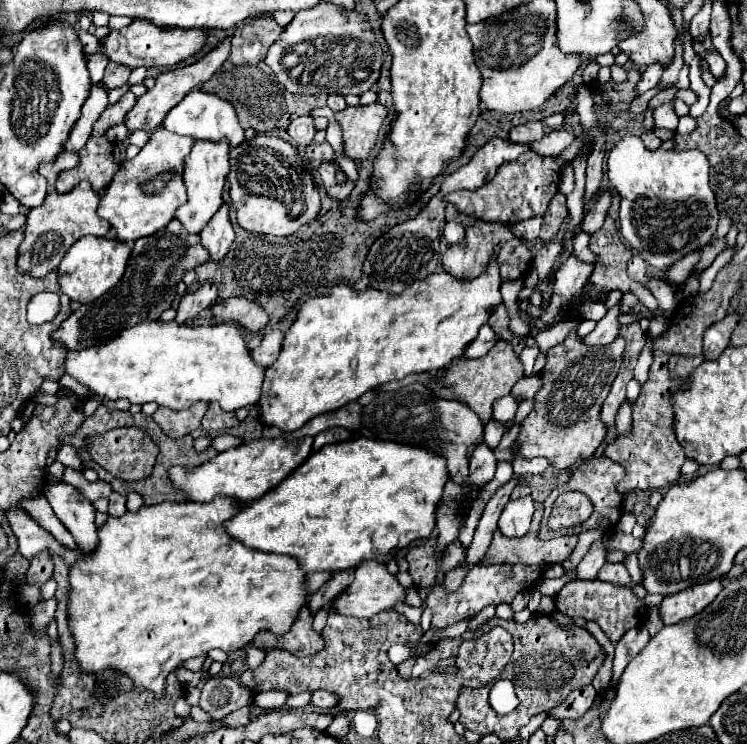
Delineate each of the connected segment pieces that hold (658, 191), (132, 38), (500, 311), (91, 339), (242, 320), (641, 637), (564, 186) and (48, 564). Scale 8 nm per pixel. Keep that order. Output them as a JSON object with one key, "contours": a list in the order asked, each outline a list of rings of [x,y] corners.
{"contours":[[[[640,137],[620,139],[608,155],[608,179],[620,193],[620,233],[654,269],[668,269],[684,255],[710,243],[720,211],[710,189],[708,159],[698,149],[650,151]]],[[[134,19],[132,25],[124,27],[124,31],[112,31],[102,41],[102,51],[108,55],[110,61],[128,65],[128,67],[172,67],[178,65],[192,55],[200,53],[206,43],[208,33],[202,29],[164,29],[152,25],[152,21]]],[[[498,305],[498,307],[496,307],[496,311],[492,313],[488,325],[496,331],[496,335],[498,335],[500,339],[510,339],[510,331],[508,331],[508,313],[506,313],[504,305]]],[[[172,219],[164,229],[136,241],[120,283],[94,303],[76,309],[56,331],[56,341],[64,343],[68,351],[76,351],[92,345],[102,345],[104,341],[116,337],[124,327],[136,325],[138,321],[156,321],[162,315],[162,311],[168,309],[164,305],[172,305],[174,287],[180,281],[180,277],[184,277],[184,273],[194,269],[196,265],[208,261],[208,257],[208,251],[200,245],[200,235],[188,233],[180,225],[180,221]]],[[[228,297],[212,305],[212,313],[218,321],[238,321],[244,329],[258,333],[268,323],[268,313],[254,301],[244,297]]],[[[638,625],[636,629],[630,629],[622,635],[622,639],[616,643],[616,655],[612,663],[612,683],[616,685],[626,669],[626,665],[646,647],[650,641],[648,629],[644,625]]],[[[566,165],[564,173],[562,173],[562,183],[560,183],[560,191],[564,195],[568,195],[574,187],[574,171],[572,171],[572,165]]],[[[40,553],[40,555],[32,557],[32,561],[30,561],[26,581],[30,585],[44,585],[52,577],[52,571],[54,571],[54,565],[52,565],[52,559],[48,557],[48,553]]]]}

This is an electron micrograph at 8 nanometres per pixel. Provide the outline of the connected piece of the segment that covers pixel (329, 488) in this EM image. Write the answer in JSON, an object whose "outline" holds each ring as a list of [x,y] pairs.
{"outline":[[[356,437],[344,443],[324,445],[312,453],[288,479],[270,489],[260,501],[252,501],[224,527],[234,539],[244,541],[246,547],[296,557],[300,569],[306,573],[356,569],[370,559],[386,565],[414,541],[430,537],[436,527],[436,509],[442,501],[446,481],[448,469],[440,453],[396,441]]]}

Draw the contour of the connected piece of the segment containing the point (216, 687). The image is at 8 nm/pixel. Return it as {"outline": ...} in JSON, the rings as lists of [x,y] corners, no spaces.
{"outline":[[[216,675],[208,679],[202,687],[200,707],[216,721],[224,719],[228,713],[250,705],[254,693],[250,689],[244,689],[236,677],[222,677]]]}

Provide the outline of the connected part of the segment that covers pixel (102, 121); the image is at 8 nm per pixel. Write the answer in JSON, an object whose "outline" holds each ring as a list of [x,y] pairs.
{"outline":[[[126,93],[118,103],[108,105],[108,109],[104,109],[104,113],[102,113],[102,115],[98,117],[98,121],[94,123],[92,135],[104,135],[110,127],[122,123],[124,117],[126,117],[126,113],[134,107],[134,103],[136,103],[134,93]]]}

